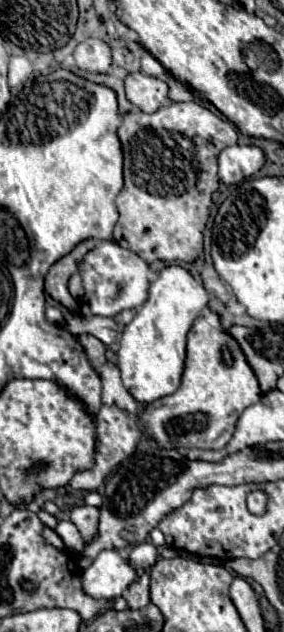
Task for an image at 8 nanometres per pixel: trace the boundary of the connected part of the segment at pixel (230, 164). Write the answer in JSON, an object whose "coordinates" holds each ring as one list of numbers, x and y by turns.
{"coordinates":[[229,146,219,154,219,180,225,184,239,184,255,176,263,162,265,154,257,146]]}

